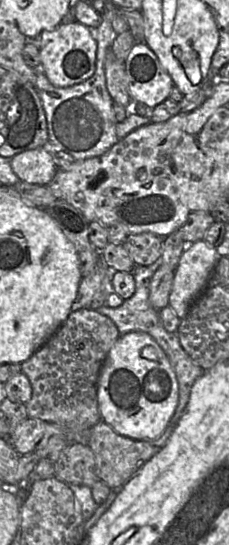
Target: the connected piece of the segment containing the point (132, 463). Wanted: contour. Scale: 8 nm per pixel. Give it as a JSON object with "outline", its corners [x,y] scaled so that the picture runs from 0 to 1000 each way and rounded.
{"outline":[[[450,772],[428,774],[393,791],[380,817],[406,828],[419,868],[441,884],[485,899],[524,897],[611,859],[686,833],[734,811],[764,782],[729,782],[677,807],[590,807],[515,796]]]}

